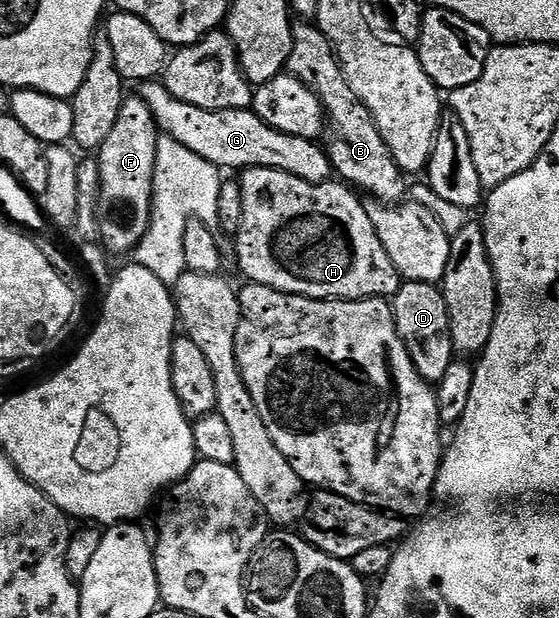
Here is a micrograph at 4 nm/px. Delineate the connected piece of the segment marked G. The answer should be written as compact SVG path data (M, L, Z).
M161 80L140 83L139 96L147 104L147 108L151 108L151 116L155 116L158 131L164 137L179 140L183 148L191 148L195 156L203 156L203 160L222 171L241 172L251 166L262 166L282 170L308 182L327 182L334 177L335 171L324 145L311 138L291 136L287 132L271 128L252 109L195 108L195 104L183 104L183 100L171 96Z

